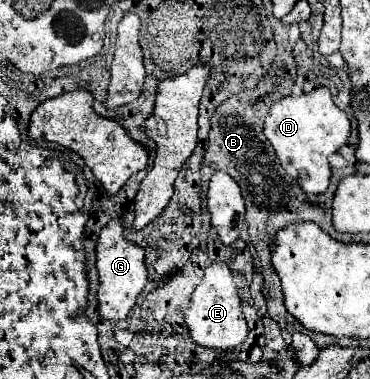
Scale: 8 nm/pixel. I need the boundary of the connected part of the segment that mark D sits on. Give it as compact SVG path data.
M317 87L299 97L285 97L277 101L265 117L265 137L275 147L283 169L299 181L301 189L309 195L325 193L329 187L331 165L329 155L337 153L351 135L351 121L331 97L329 87Z

